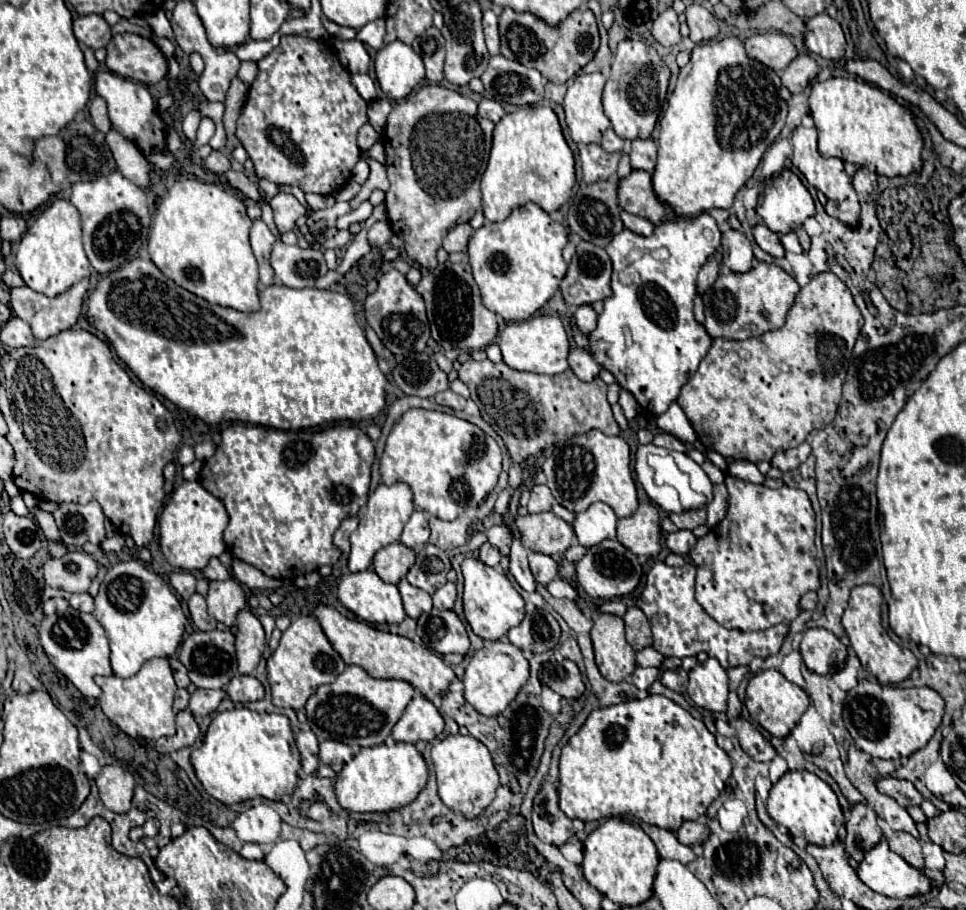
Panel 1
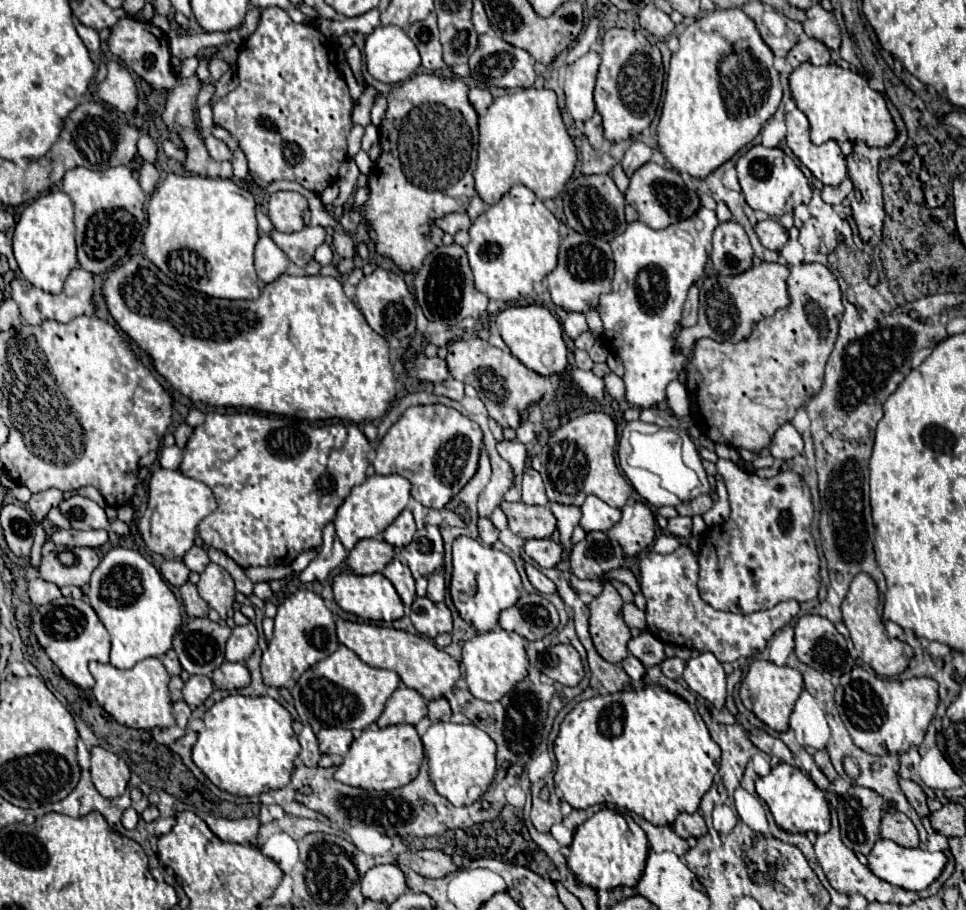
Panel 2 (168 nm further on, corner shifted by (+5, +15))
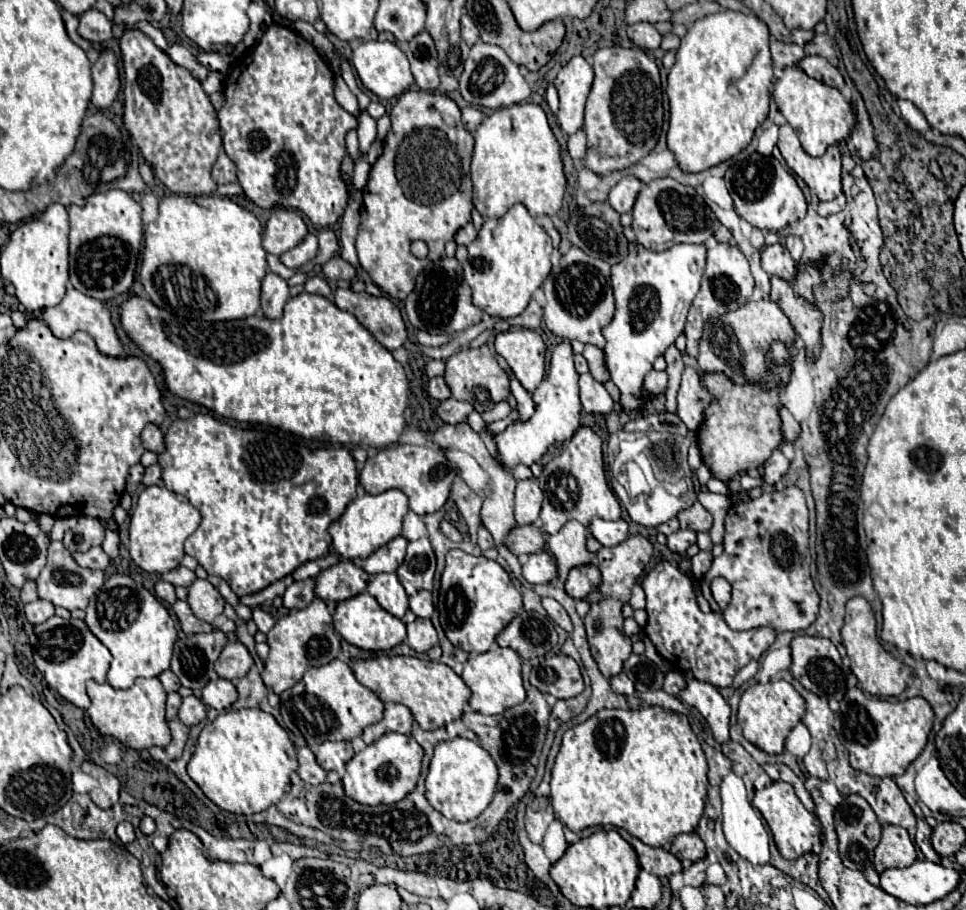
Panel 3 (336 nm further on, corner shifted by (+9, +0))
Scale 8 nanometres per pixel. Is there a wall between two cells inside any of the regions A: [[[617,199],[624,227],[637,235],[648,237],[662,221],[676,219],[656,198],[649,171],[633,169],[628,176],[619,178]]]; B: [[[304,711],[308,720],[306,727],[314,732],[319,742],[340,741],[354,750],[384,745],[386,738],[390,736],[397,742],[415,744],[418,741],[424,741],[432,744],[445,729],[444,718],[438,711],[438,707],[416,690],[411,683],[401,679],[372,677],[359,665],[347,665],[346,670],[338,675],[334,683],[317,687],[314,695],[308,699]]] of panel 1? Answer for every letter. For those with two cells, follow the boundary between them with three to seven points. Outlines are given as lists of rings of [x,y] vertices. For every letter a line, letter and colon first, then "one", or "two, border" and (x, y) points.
A: two, border (621, 210), (644, 216), (655, 225)
B: two, border (417, 690), (395, 723), (391, 731), (392, 735)

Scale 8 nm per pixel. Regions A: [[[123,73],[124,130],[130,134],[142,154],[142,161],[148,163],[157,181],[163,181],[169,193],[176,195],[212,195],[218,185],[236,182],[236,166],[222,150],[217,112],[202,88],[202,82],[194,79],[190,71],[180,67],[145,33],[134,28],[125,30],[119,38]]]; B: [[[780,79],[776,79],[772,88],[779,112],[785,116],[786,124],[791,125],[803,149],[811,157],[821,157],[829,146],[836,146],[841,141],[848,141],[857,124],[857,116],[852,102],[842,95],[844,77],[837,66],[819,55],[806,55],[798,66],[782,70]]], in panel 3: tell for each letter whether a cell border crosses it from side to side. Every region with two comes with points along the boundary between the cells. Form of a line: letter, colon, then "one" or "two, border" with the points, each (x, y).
A: two, border (221, 149), (211, 165), (210, 171), (211, 177), (218, 184)
B: two, border (797, 66), (806, 74), (839, 90)

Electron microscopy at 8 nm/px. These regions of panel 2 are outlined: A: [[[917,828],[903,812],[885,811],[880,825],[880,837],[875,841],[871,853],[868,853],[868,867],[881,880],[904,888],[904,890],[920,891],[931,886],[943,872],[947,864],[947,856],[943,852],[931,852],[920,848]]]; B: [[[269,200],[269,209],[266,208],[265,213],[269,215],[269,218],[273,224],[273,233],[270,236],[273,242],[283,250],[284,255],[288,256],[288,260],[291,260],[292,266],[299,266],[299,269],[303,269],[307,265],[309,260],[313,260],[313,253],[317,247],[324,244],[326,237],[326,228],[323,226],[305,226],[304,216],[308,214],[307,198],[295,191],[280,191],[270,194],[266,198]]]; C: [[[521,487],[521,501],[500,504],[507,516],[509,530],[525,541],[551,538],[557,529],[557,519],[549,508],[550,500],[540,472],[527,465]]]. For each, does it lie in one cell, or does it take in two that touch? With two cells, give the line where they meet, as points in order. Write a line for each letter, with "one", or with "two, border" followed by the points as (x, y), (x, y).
A: two, border (879, 837), (891, 839), (906, 847), (918, 847)
B: two, border (305, 226), (299, 231), (292, 232), (273, 229)
C: two, border (521, 501), (531, 505), (540, 504), (548, 506)

